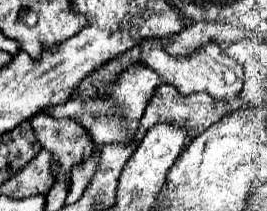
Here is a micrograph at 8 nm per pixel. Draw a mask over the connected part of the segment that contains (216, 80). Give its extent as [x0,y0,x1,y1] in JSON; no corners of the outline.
[141,40,243,102]

